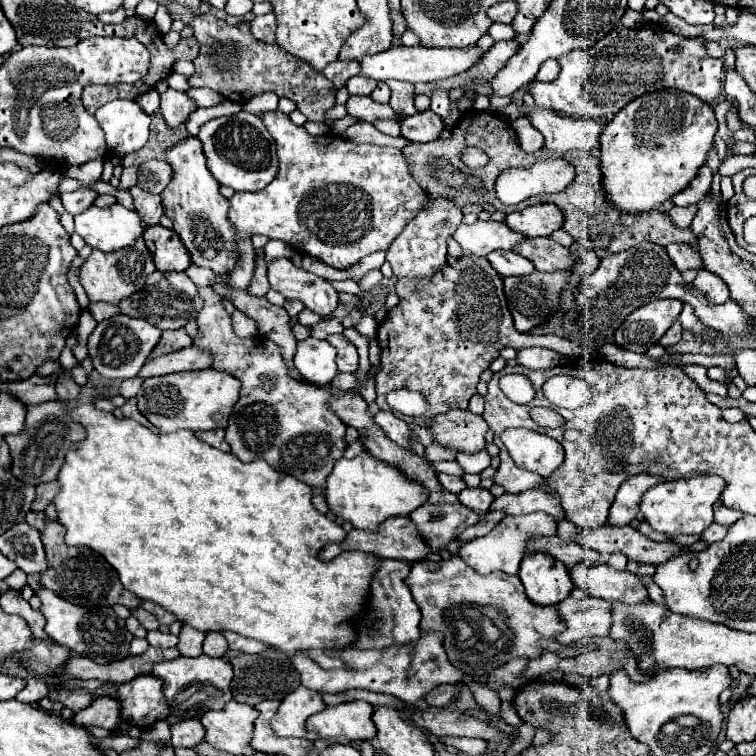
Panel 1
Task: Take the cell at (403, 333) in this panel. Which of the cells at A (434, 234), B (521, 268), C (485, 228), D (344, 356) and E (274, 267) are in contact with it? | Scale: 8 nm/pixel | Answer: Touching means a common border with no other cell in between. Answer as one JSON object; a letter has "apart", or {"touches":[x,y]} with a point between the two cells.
{"A":{"touches":[424,276]},"B":{"touches":[494,267]},"C":{"touches":[476,255]},"D":"apart","E":"apart"}

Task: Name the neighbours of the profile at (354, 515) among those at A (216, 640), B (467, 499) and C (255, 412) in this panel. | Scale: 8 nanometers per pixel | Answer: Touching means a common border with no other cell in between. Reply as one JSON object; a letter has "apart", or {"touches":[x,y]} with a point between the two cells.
{"A":"apart","B":"apart","C":{"touches":[331,471]}}

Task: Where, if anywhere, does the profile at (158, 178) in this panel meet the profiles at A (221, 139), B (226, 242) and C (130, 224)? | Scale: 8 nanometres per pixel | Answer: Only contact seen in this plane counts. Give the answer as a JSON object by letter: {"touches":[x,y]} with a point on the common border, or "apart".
{"A":"apart","B":{"touches":[173,174]},"C":"apart"}

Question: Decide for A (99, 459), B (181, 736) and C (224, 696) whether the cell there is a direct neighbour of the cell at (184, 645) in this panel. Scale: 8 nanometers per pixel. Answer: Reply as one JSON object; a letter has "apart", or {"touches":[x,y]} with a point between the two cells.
{"A":{"touches":[194,627]},"B":"apart","C":{"touches":[190,656]}}

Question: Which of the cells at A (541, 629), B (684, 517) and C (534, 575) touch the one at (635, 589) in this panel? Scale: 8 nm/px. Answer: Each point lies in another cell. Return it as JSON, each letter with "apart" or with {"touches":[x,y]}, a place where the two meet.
{"A":"apart","B":"apart","C":{"touches":[571,577]}}

